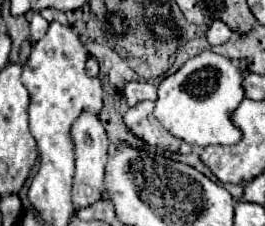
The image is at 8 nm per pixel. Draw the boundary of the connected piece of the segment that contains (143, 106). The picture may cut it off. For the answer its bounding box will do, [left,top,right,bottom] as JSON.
[125,101,191,153]

